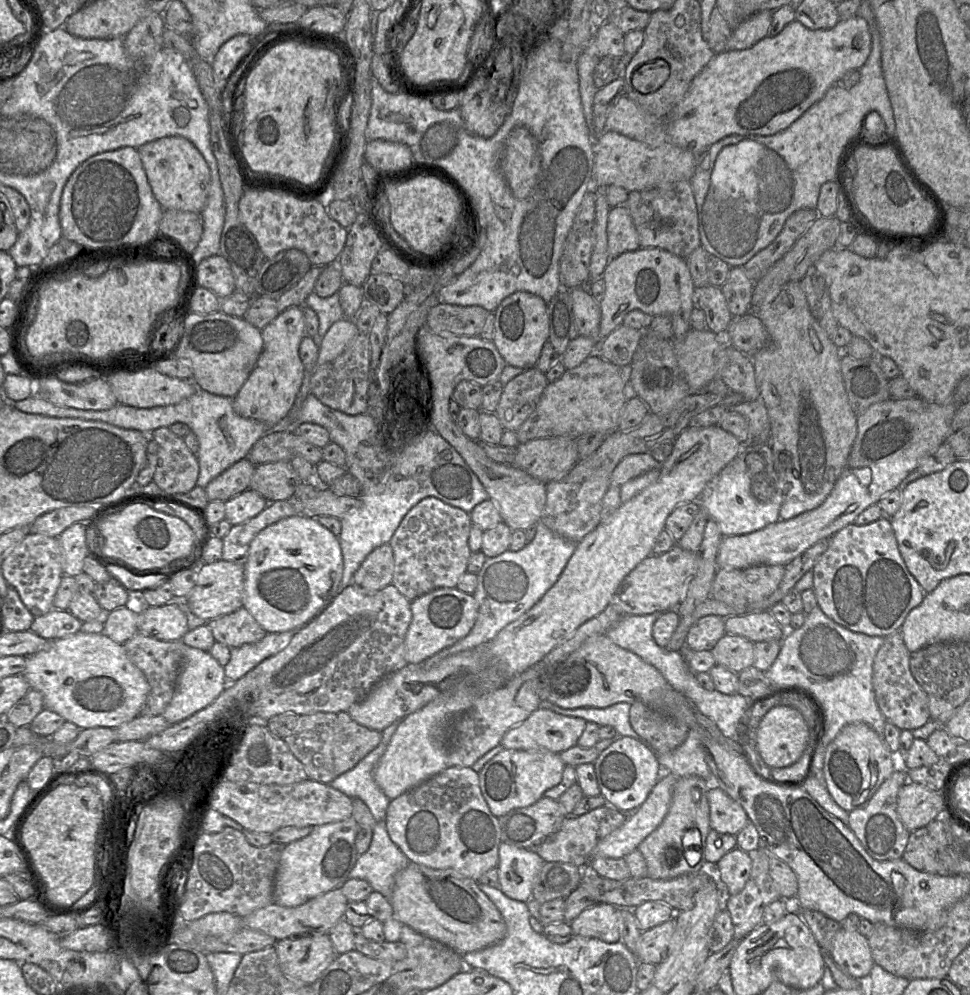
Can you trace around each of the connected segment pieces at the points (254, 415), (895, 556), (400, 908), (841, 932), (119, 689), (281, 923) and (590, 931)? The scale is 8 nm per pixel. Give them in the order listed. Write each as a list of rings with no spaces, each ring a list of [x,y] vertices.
[[[290,307],[261,330],[263,350],[248,379],[232,399],[233,409],[239,416],[277,426],[289,414],[304,376],[304,366],[299,357],[304,329],[302,307]]]
[[[882,516],[877,521],[869,523],[867,525],[856,525],[855,523],[848,524],[838,532],[836,532],[829,539],[829,546],[827,550],[821,555],[814,567],[813,571],[813,590],[817,599],[817,605],[824,612],[826,616],[832,619],[837,624],[847,628],[850,631],[863,633],[869,636],[881,636],[886,637],[896,631],[900,631],[904,620],[906,619],[909,612],[915,607],[919,606],[925,596],[924,591],[922,590],[919,583],[911,575],[907,569],[905,562],[899,552],[897,540],[891,525],[890,517]]]
[[[409,862],[397,873],[389,901],[393,916],[402,925],[460,954],[492,946],[502,940],[507,932],[501,913],[480,890],[479,882],[453,869],[432,869]]]
[[[840,928],[832,940],[829,955],[843,972],[855,979],[867,977],[874,965],[868,939],[858,930]]]
[[[77,632],[50,640],[51,647],[26,657],[22,673],[30,689],[43,695],[43,709],[59,714],[79,729],[116,728],[139,715],[149,693],[143,672],[128,658],[123,644],[96,633]]]
[[[335,888],[297,907],[283,907],[276,903],[271,903],[242,918],[242,925],[261,931],[277,941],[288,937],[300,937],[309,934],[328,934],[329,930],[344,918],[347,903],[348,900],[341,889]]]
[[[606,903],[585,909],[569,922],[573,935],[595,938],[606,943],[621,941],[617,910],[615,906]]]

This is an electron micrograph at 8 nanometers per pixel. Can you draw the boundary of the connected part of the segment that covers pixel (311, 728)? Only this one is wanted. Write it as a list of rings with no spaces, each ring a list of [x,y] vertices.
[[[317,712],[298,716],[296,725],[283,740],[303,764],[309,780],[329,784],[369,754],[381,738],[381,732],[361,726],[347,712]]]

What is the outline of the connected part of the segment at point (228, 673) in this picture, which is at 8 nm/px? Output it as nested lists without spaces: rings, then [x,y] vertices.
[[[298,630],[267,633],[260,641],[231,648],[230,661],[224,666],[226,686],[235,683],[265,659],[282,651]]]

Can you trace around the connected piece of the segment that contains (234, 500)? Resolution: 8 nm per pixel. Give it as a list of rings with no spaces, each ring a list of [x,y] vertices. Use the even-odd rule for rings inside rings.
[[[249,488],[225,501],[225,519],[232,525],[241,524],[257,516],[268,504],[264,496]]]

